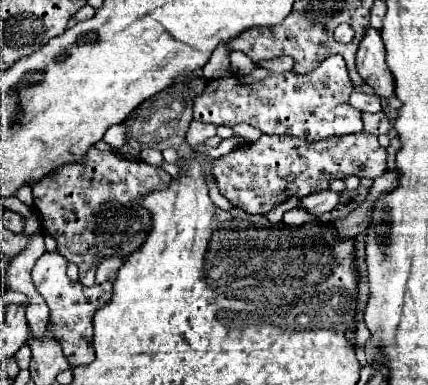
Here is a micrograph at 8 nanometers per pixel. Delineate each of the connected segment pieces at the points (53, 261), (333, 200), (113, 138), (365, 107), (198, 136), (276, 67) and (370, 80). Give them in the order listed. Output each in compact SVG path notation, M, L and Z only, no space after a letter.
M45 252L35 268L33 268L33 284L37 288L37 292L45 298L49 310L51 310L51 328L53 328L53 338L61 344L65 358L69 360L71 368L89 364L95 358L95 350L93 350L93 314L103 308L111 296L113 296L113 278L119 270L119 266L125 262L123 256L111 256L105 258L99 266L97 266L97 280L95 286L85 288L79 282L73 282L67 278L65 268L67 268L67 260L59 254L59 252Z
M333 190L317 192L317 194L313 194L313 196L301 198L301 208L307 210L309 214L323 216L325 212L331 212L331 210L339 204L339 198L341 198L341 194L339 194L339 192L333 192Z
M122 124L111 126L105 133L103 140L113 149L117 149L127 142L127 134Z
M351 92L349 106L359 112L381 112L381 100L373 94L363 94L363 92Z
M191 122L189 130L187 130L187 142L191 146L197 146L197 144L203 144L205 140L217 136L217 126L215 124L205 124L205 122Z
M282 56L273 60L265 60L259 62L259 66L263 66L273 72L285 72L293 69L294 60L289 56Z
M367 28L365 38L359 44L355 66L359 76L383 98L393 96L393 76L385 64L385 46L381 34L375 28Z

